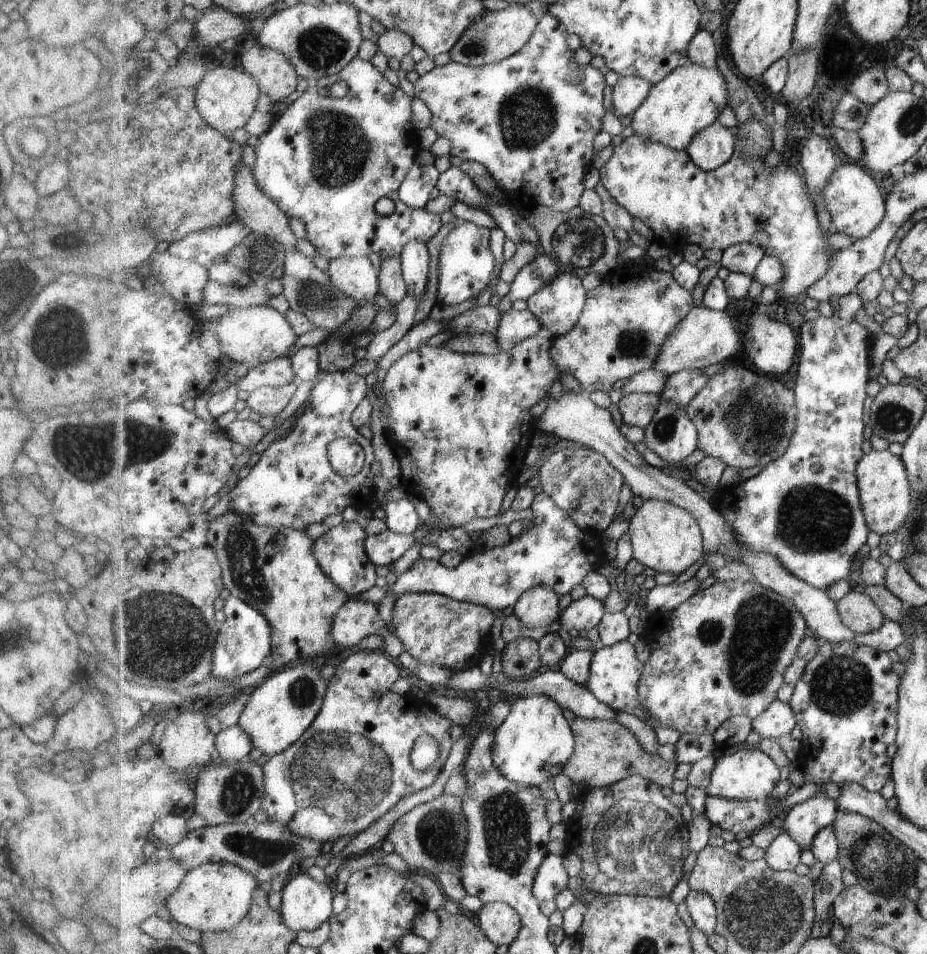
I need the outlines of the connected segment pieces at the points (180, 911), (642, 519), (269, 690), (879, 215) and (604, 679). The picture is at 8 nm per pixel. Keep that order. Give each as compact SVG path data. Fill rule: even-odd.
M209 862L188 872L179 889L167 900L173 920L179 924L205 932L233 930L252 911L259 881L252 873L226 862Z
M657 498L644 501L636 510L630 520L628 534L631 537L634 559L657 573L669 572L679 577L705 555L704 533L697 518L688 509Z
M310 664L289 666L267 677L258 688L251 691L248 707L245 708L245 712L243 712L238 724L251 736L255 749L273 757L288 750L293 744L297 743L297 740L301 739L301 736L305 735L305 732L308 732L317 716L320 715L328 690L329 680L325 680L322 670L317 670L315 666Z
M855 161L838 165L835 174L831 174L829 184L825 184L823 188L823 196L827 210L833 216L832 234L843 233L856 240L866 238L883 222L885 214L888 214L888 210L885 210L888 204L885 204L883 192L877 186L875 178L869 174L867 168L859 168Z
M627 641L619 642L614 646L598 645L593 654L590 667L589 691L604 704L611 706L617 713L627 712L647 722L653 722L651 712L645 708L640 694L640 681L644 672L644 663L639 662L635 646Z

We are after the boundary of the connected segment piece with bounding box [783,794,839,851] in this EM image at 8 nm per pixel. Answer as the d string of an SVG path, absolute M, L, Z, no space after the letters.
M817 794L785 814L783 830L805 851L812 848L819 832L835 823L838 812L835 799Z

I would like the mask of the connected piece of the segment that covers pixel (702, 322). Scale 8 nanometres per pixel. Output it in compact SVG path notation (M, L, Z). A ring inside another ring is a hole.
M696 306L681 320L669 340L665 340L655 370L661 370L671 377L683 368L703 370L712 364L731 363L735 354L745 348L744 335L737 330L738 325L737 316L733 316L728 310L719 311L707 306Z

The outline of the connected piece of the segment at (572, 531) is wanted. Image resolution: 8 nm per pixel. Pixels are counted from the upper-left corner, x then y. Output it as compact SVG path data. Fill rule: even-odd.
M544 492L536 496L530 509L534 516L533 527L525 530L519 538L511 538L505 546L475 552L457 567L447 567L441 562L420 558L415 566L399 576L395 584L384 588L375 586L352 598L381 606L389 596L399 600L405 594L433 593L502 611L509 606L515 607L521 596L536 588L537 583L549 585L559 596L570 595L575 586L584 584L589 572L596 571L605 562L599 540L591 532L579 528L576 521Z

